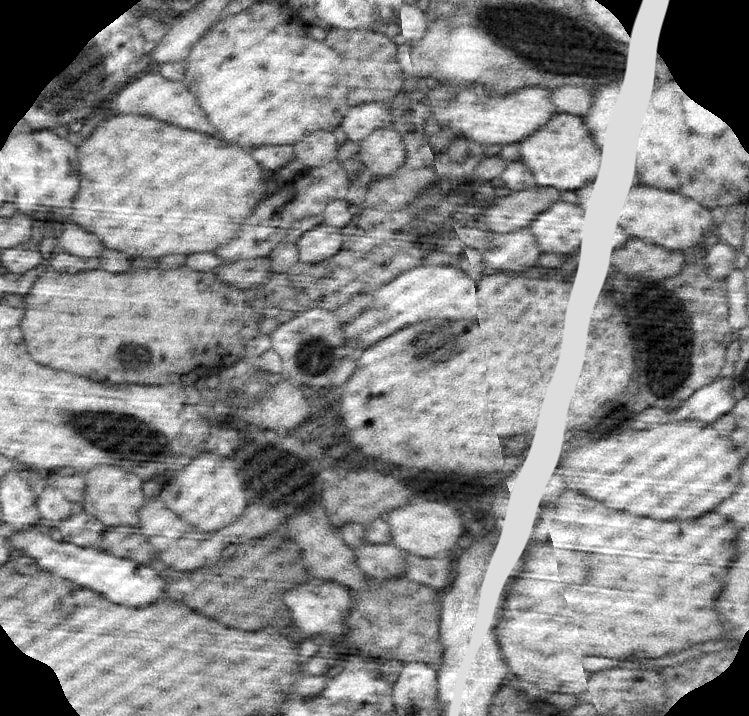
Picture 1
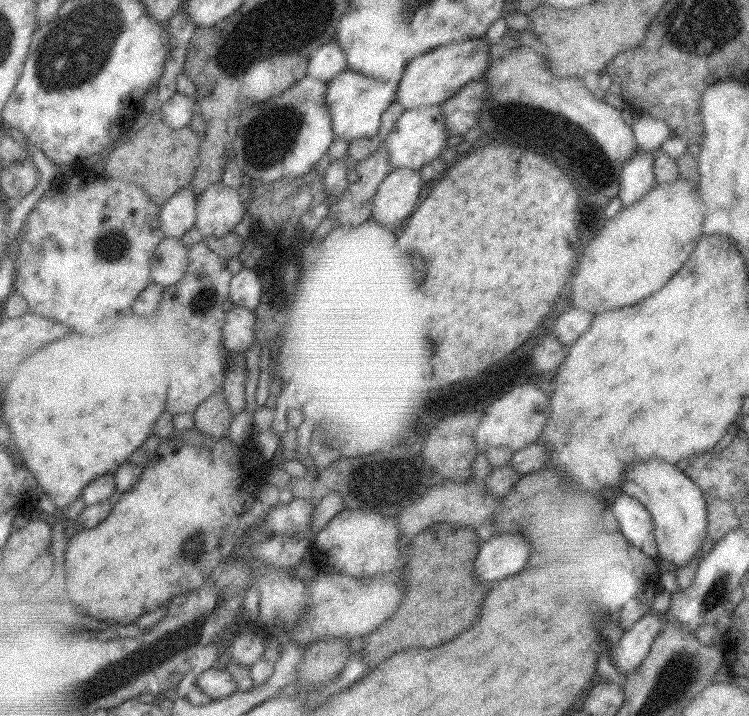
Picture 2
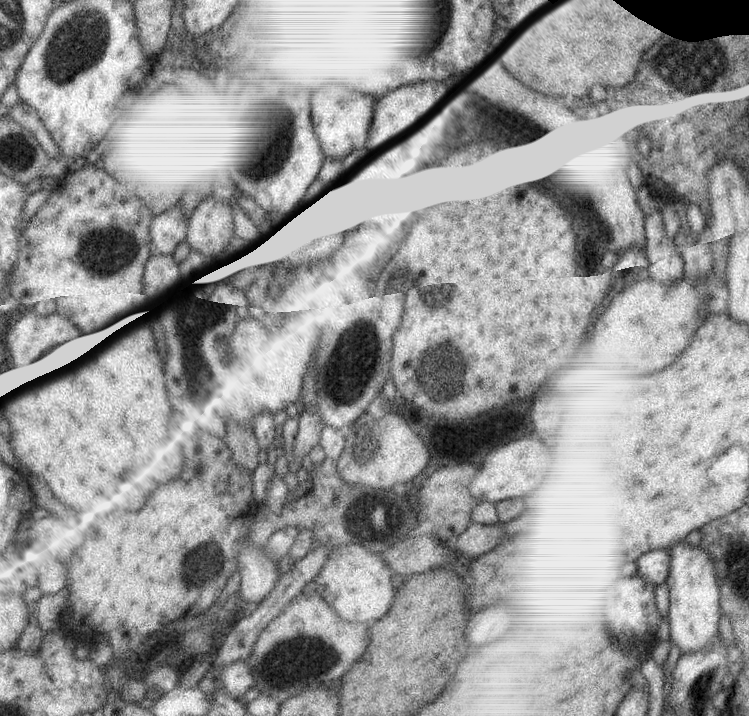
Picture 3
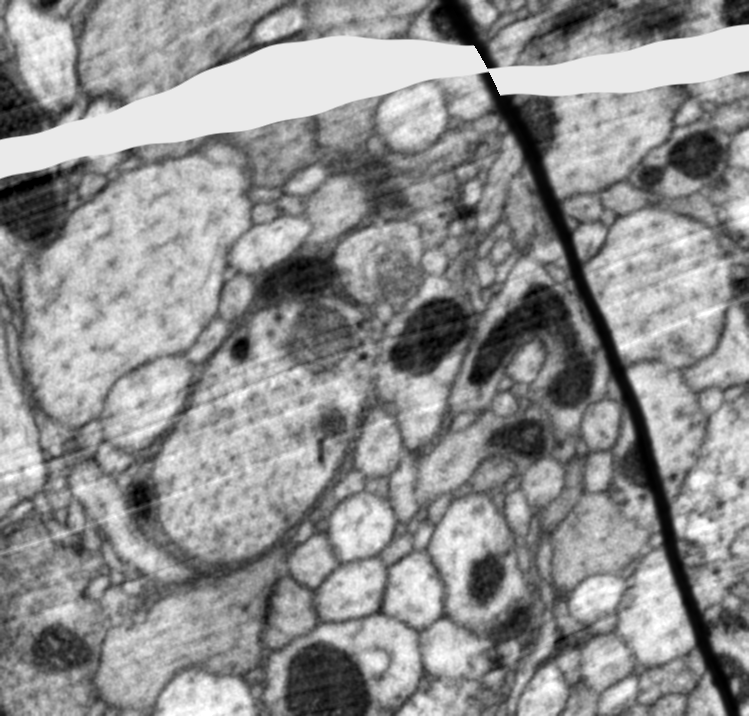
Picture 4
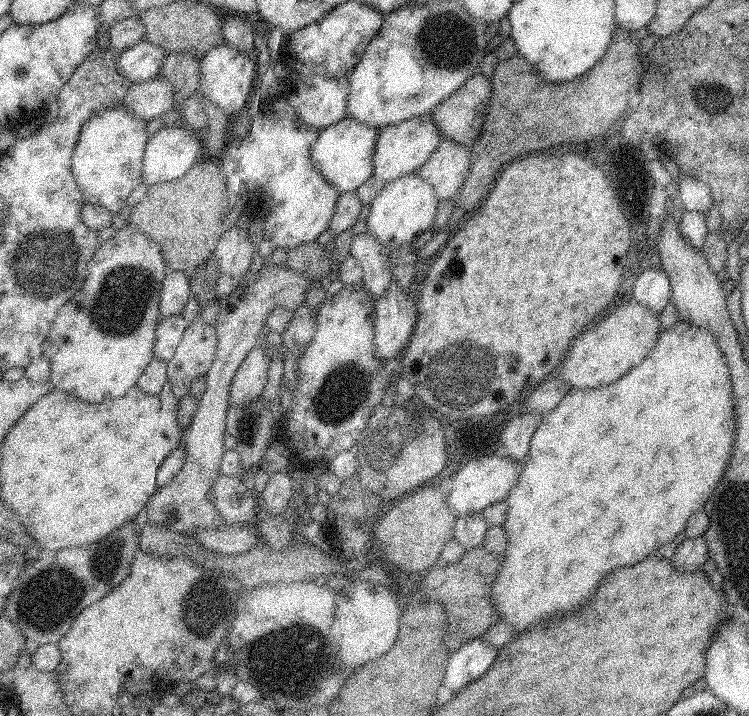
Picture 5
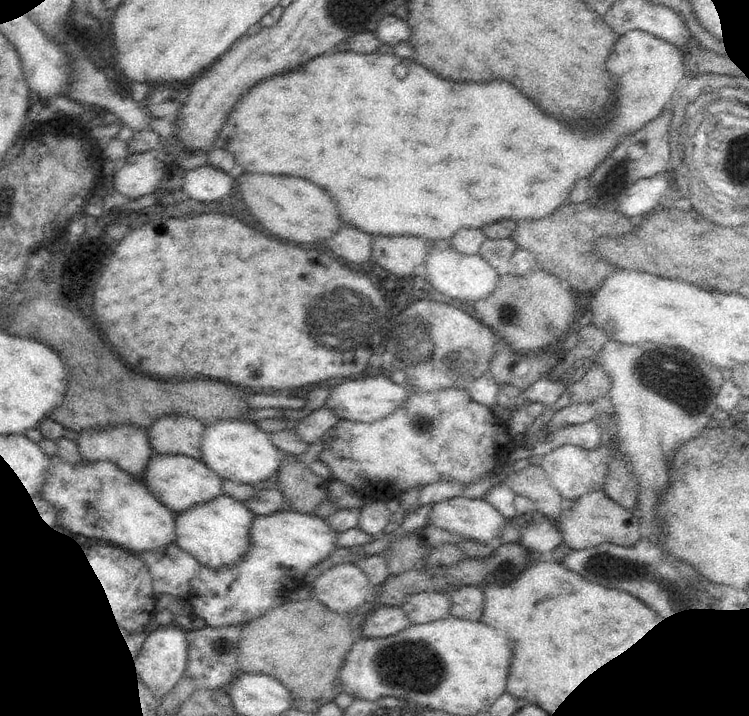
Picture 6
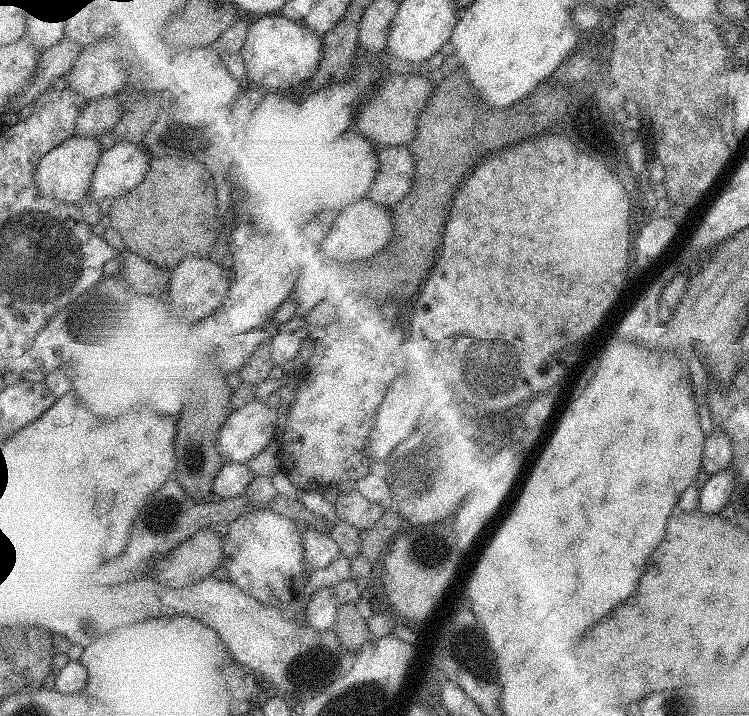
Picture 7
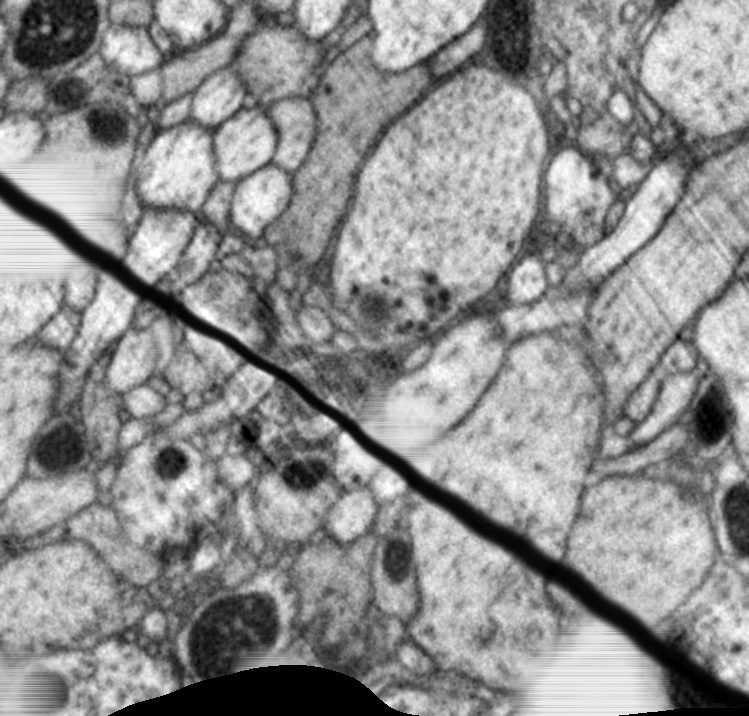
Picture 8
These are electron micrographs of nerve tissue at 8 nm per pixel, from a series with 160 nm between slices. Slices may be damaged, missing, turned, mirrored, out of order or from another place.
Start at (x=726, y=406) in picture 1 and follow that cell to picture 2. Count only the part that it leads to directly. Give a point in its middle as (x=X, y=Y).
(x=637, y=179)

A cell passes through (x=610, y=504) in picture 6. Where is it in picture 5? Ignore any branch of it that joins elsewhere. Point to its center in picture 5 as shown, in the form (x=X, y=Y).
(x=182, y=506)

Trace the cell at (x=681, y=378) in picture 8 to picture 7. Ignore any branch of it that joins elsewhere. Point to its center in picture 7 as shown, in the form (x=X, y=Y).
(x=715, y=495)

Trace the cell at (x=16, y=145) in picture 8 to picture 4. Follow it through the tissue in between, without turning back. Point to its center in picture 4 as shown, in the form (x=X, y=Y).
(x=595, y=596)

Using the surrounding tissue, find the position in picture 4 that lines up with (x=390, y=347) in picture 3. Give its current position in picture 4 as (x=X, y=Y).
(x=374, y=358)

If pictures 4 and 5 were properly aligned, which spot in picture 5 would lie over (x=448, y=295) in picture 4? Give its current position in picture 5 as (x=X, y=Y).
(x=335, y=425)

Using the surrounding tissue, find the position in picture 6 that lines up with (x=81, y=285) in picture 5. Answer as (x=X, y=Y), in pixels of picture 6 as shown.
(x=399, y=708)

